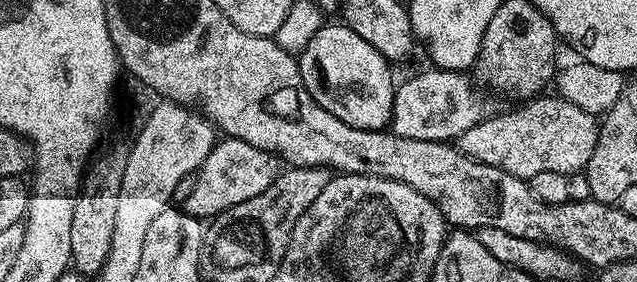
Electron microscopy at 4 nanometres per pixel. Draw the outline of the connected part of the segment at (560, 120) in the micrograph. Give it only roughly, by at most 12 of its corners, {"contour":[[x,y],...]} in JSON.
{"contour":[[557,95],[487,116],[464,155],[529,179],[581,173],[599,118]]}

